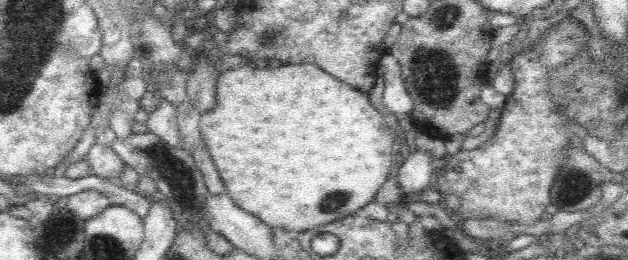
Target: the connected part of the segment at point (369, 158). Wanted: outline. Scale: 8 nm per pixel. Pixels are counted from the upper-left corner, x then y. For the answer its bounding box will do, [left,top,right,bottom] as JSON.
[198,63,397,234]

